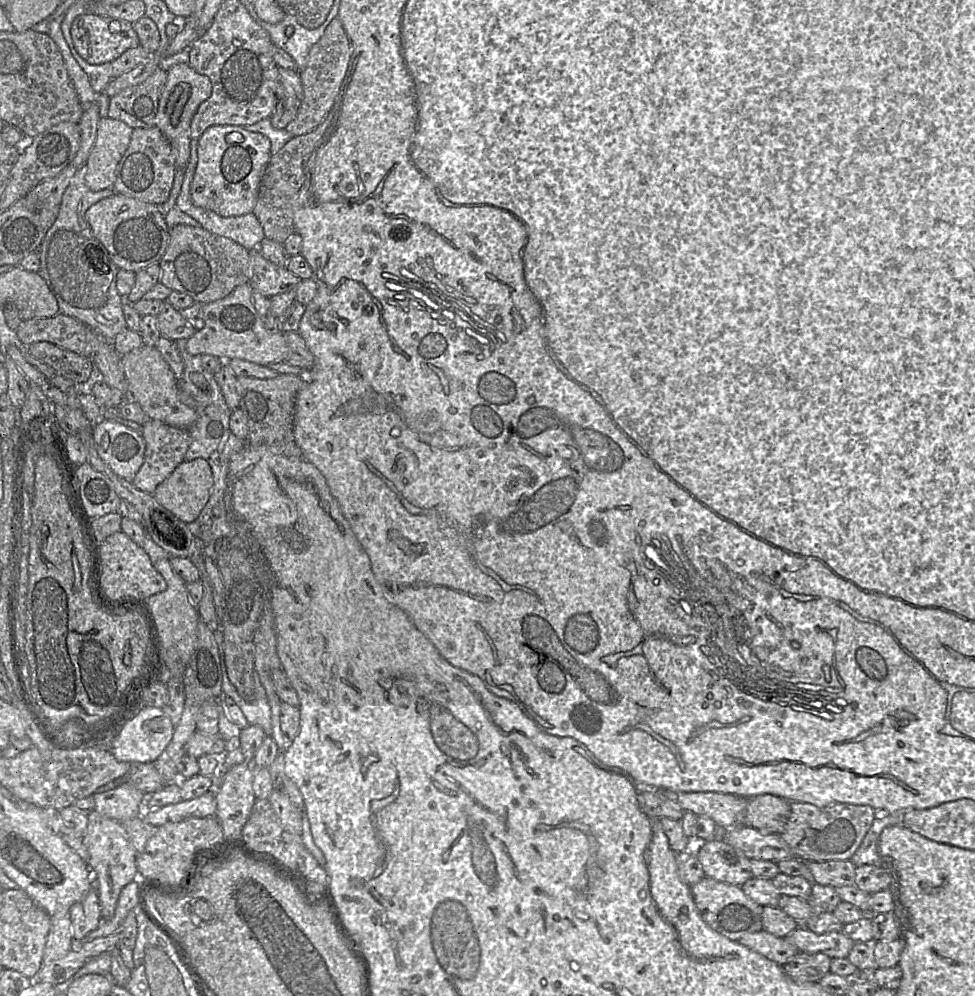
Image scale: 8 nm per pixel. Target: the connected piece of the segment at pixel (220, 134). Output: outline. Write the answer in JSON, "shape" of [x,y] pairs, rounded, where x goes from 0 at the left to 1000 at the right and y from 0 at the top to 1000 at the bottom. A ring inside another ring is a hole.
{"shape":[[[224,126],[213,129],[203,140],[203,161],[195,189],[198,206],[228,218],[258,214],[268,177],[278,158],[277,147],[273,137],[255,133],[250,128]],[[239,133],[246,134],[249,142],[235,144],[232,138]]]}

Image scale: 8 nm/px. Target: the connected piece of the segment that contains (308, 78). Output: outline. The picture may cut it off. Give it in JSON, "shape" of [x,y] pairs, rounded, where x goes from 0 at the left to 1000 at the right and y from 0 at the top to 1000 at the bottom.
{"shape":[[[348,17],[335,26],[331,36],[317,51],[313,68],[308,73],[311,100],[303,118],[292,128],[299,137],[308,137],[322,131],[346,103],[356,74],[360,57],[360,44]]]}

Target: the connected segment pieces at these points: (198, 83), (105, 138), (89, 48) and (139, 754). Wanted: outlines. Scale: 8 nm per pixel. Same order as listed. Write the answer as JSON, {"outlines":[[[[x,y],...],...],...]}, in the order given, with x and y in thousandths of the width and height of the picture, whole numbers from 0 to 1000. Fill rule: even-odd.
{"outlines":[[[[182,64],[171,71],[169,86],[166,90],[159,128],[173,142],[181,170],[189,170],[195,158],[195,123],[203,106],[213,99],[217,92],[215,79],[202,73],[194,64]]],[[[109,116],[102,119],[97,144],[86,166],[87,183],[93,192],[116,189],[120,166],[131,149],[135,132],[123,120]]],[[[87,12],[74,23],[73,36],[77,49],[91,64],[114,63],[131,49],[144,45],[136,23]]],[[[147,709],[142,716],[130,723],[122,736],[113,743],[113,754],[122,764],[142,766],[157,765],[174,746],[179,729],[173,719],[160,710]]]]}

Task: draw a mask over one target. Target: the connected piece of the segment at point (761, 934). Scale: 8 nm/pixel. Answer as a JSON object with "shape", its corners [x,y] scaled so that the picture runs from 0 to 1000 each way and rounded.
{"shape":[[[784,934],[765,938],[757,946],[799,969],[804,969],[821,957],[805,941],[798,941]]]}

